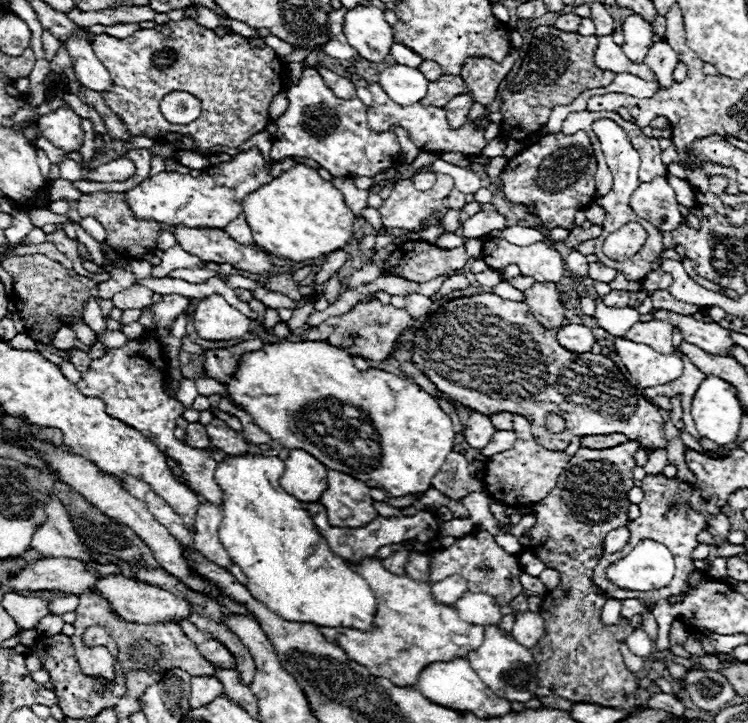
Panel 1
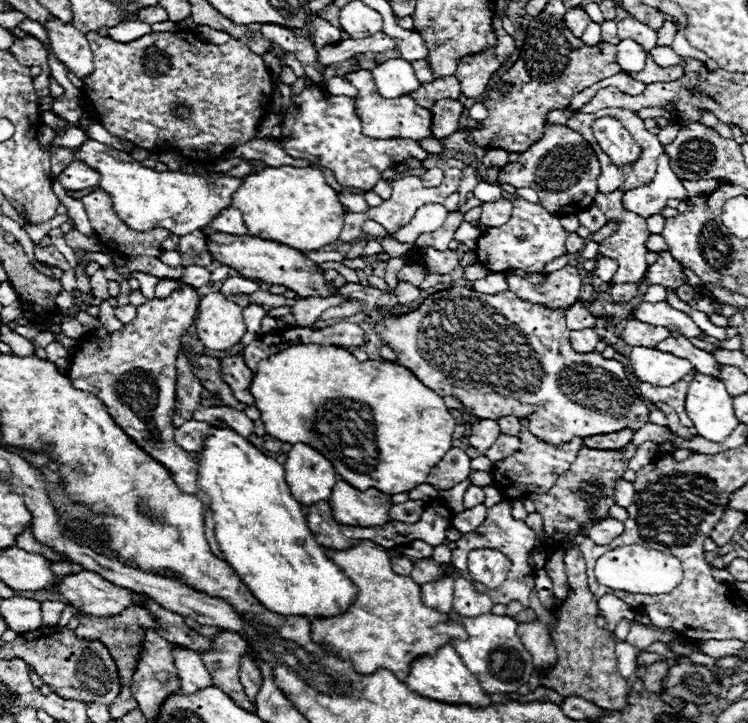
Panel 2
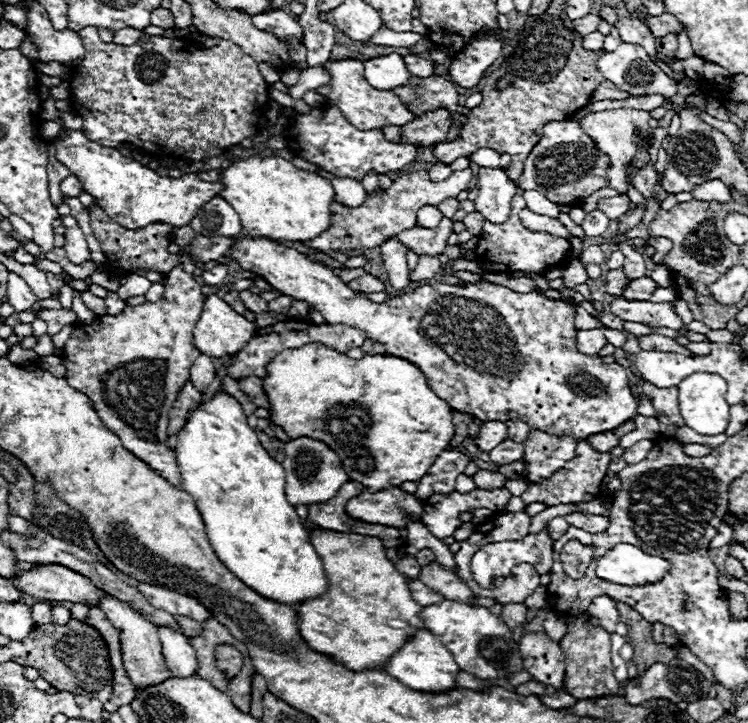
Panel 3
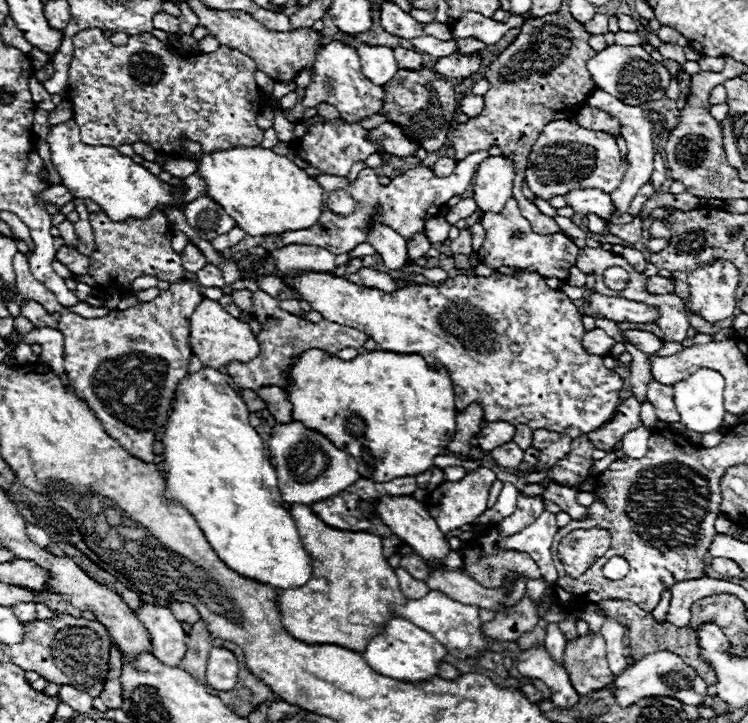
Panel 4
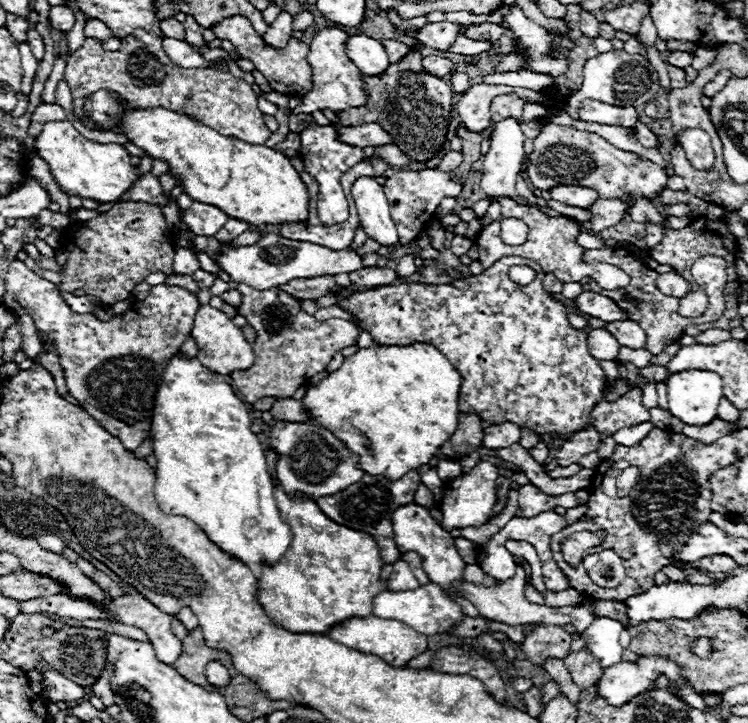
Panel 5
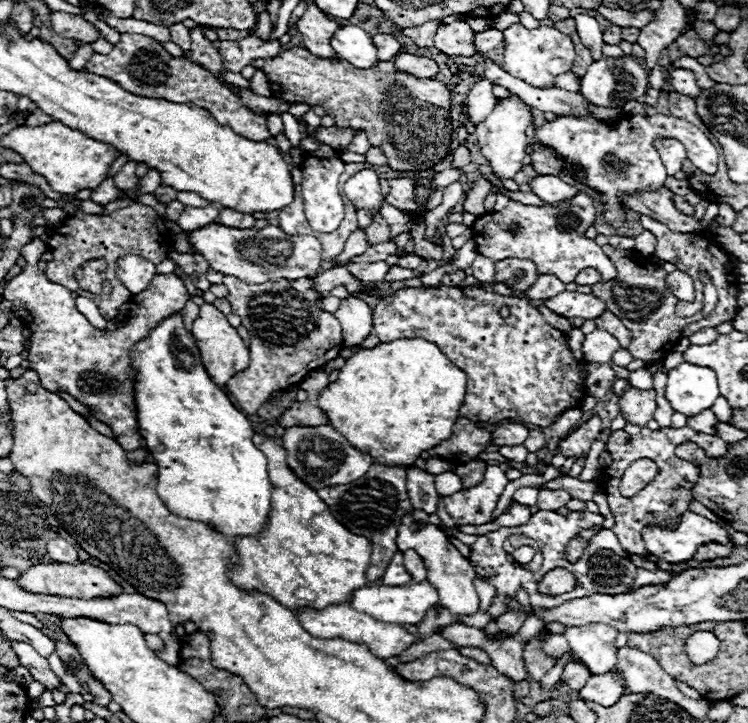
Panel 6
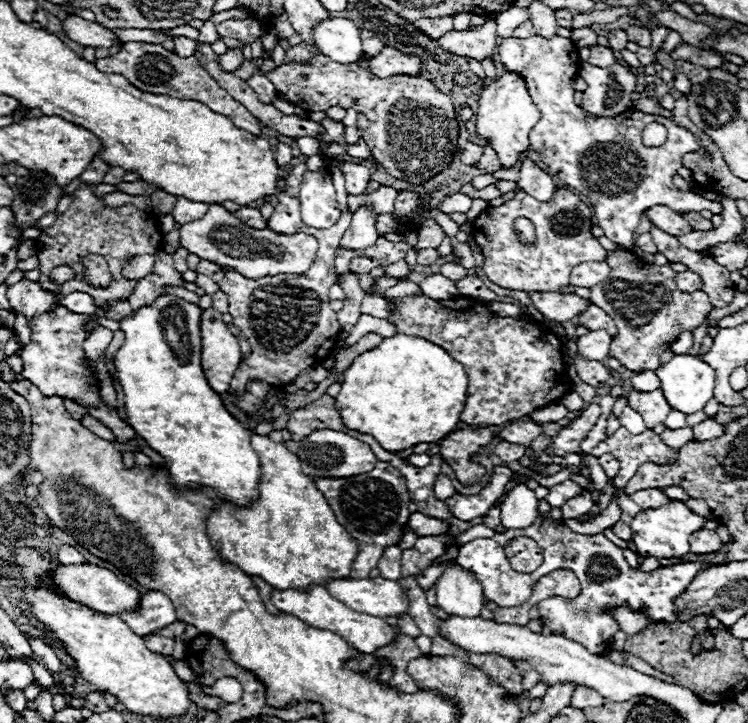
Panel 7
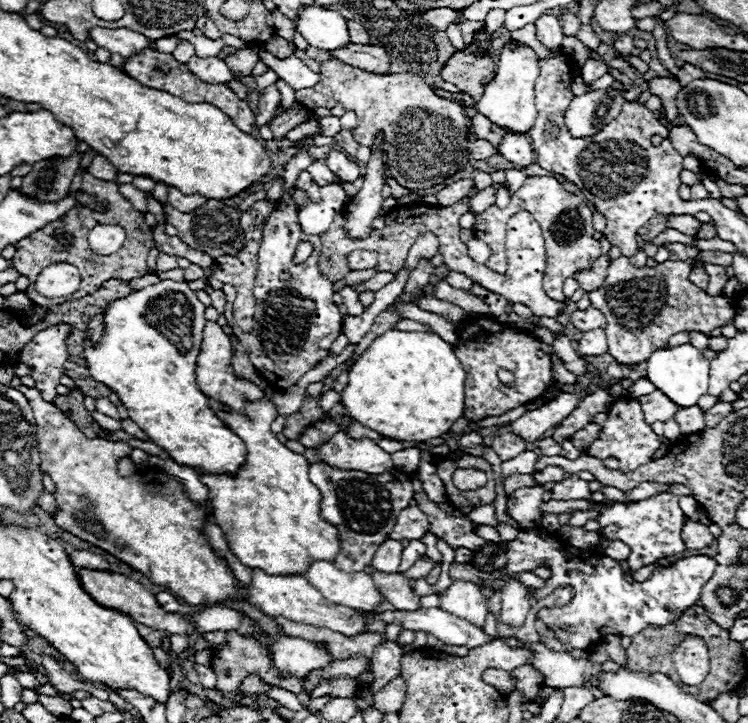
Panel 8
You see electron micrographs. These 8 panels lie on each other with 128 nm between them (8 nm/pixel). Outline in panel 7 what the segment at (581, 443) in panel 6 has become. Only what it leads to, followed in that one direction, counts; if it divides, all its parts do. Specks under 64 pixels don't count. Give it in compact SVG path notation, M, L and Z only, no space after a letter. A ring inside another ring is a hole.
M594 402L588 408L582 410L582 414L570 422L568 426L564 426L556 438L552 438L552 452L556 456L564 456L568 452L576 452L580 454L580 442L588 436L588 432L596 426L600 416L600 406ZM586 454L586 456L584 456L584 460L586 460L586 464L588 464L590 480L594 489L602 490L602 488L604 488L604 484L608 482L608 477L604 473L604 470L598 466L598 458L594 458L594 456Z

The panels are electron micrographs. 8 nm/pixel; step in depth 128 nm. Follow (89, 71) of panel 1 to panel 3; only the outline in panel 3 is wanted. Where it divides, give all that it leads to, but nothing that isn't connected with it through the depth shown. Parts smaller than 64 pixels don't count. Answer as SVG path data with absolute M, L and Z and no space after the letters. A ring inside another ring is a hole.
M34 2L34 6L28 10L28 18L30 22L26 34L38 44L42 64L62 62L68 66L80 66L84 60L84 46L78 32L68 28L56 30L38 2Z

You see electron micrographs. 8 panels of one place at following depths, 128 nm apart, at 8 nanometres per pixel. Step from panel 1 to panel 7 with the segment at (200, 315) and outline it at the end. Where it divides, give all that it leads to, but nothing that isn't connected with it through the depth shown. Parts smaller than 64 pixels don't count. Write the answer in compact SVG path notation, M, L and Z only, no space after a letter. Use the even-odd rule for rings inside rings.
M208 308L200 316L202 336L202 370L216 392L226 392L230 378L240 366L242 352L238 338L222 322L222 314Z

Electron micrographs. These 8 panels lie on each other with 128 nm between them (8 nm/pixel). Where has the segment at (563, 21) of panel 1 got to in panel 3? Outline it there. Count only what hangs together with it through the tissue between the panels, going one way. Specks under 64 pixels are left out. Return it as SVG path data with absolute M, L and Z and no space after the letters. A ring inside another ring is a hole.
M586 14L584 18L578 18L578 20L572 20L572 26L576 26L576 32L578 34L590 34L594 30L598 30L598 22L600 18L596 14Z

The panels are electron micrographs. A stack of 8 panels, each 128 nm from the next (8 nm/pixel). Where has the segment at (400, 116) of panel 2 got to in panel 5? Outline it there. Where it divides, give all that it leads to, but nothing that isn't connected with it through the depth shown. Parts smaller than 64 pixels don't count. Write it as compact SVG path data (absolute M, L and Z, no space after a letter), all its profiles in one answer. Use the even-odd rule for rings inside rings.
M322 28L314 34L310 42L308 62L312 66L312 90L304 96L304 100L292 110L294 116L298 114L312 114L314 110L348 110L356 106L364 106L368 102L368 90L362 82L362 72L354 66L354 62L346 56L346 44L348 34L340 28Z

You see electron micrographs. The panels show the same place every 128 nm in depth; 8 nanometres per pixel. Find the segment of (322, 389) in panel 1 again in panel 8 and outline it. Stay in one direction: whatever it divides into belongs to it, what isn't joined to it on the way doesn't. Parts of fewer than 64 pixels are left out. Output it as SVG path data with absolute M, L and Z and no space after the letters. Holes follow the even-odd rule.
M388 330L376 338L376 342L372 342L372 346L350 368L348 386L342 390L342 406L350 418L390 440L426 442L450 432L452 424L462 416L466 398L464 378L466 372L462 368L462 362L452 352L452 346L448 346L438 334Z

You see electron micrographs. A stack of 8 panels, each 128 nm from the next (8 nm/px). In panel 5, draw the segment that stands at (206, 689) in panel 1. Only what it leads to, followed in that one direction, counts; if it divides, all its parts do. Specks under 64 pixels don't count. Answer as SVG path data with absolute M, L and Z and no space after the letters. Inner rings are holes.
M122 596L114 600L114 612L124 624L132 624L146 632L160 662L174 664L182 654L182 642L172 632L172 616L158 610L144 596Z

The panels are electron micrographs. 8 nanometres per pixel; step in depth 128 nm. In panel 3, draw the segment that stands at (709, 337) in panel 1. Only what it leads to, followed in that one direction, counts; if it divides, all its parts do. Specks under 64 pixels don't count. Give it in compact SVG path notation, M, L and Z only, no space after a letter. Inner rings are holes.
M614 300L612 314L620 316L626 322L640 322L646 326L666 326L672 330L682 330L684 324L676 316L674 306L670 302L654 304L648 300Z

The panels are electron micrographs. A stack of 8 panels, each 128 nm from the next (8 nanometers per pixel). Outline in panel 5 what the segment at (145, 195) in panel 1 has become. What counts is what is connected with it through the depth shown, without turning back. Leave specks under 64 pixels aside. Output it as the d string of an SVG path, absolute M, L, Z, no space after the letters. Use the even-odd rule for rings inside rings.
M68 120L44 124L42 134L36 138L36 152L48 162L58 186L68 196L90 198L102 204L118 204L140 178L140 170L130 164L130 154L124 146L86 140Z

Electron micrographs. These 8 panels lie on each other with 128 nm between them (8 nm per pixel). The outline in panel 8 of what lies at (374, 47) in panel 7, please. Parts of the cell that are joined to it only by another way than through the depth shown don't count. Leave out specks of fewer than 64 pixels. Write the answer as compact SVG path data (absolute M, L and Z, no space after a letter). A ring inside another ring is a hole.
M348 20L348 30L350 30L350 40L354 44L370 44L370 36L368 36L368 32L360 24Z

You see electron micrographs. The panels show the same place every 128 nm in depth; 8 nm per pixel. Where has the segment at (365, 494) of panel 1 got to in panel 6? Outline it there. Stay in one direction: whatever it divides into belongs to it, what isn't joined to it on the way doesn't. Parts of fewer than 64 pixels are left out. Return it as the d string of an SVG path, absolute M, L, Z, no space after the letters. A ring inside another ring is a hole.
M410 510L408 514L404 514L404 520L400 522L400 530L396 536L396 544L400 552L412 548L424 558L424 564L428 566L428 578L432 578L432 584L436 586L444 608L448 608L452 614L458 614L458 616L470 616L478 612L478 594L472 584L476 572L472 564L448 542L446 534L440 528L428 522L426 512Z

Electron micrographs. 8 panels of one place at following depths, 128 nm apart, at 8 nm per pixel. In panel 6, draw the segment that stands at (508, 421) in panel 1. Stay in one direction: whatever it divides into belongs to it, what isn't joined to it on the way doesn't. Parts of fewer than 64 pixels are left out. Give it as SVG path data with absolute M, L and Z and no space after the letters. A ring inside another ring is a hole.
M530 430L528 436L530 436L530 438L524 442L524 448L526 448L526 450L530 450L530 452L538 452L540 448L546 446L546 440L544 440L544 434L542 434L542 432L538 432L538 430Z

